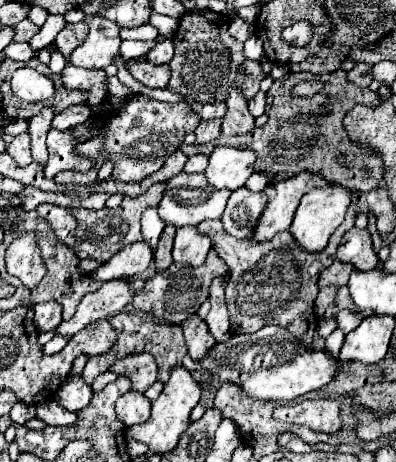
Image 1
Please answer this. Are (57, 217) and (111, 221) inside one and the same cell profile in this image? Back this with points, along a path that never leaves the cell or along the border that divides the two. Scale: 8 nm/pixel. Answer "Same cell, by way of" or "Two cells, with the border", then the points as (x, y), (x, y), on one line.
Two cells, with the border (71, 209), (71, 213), (73, 213), (77, 220), (75, 251)

